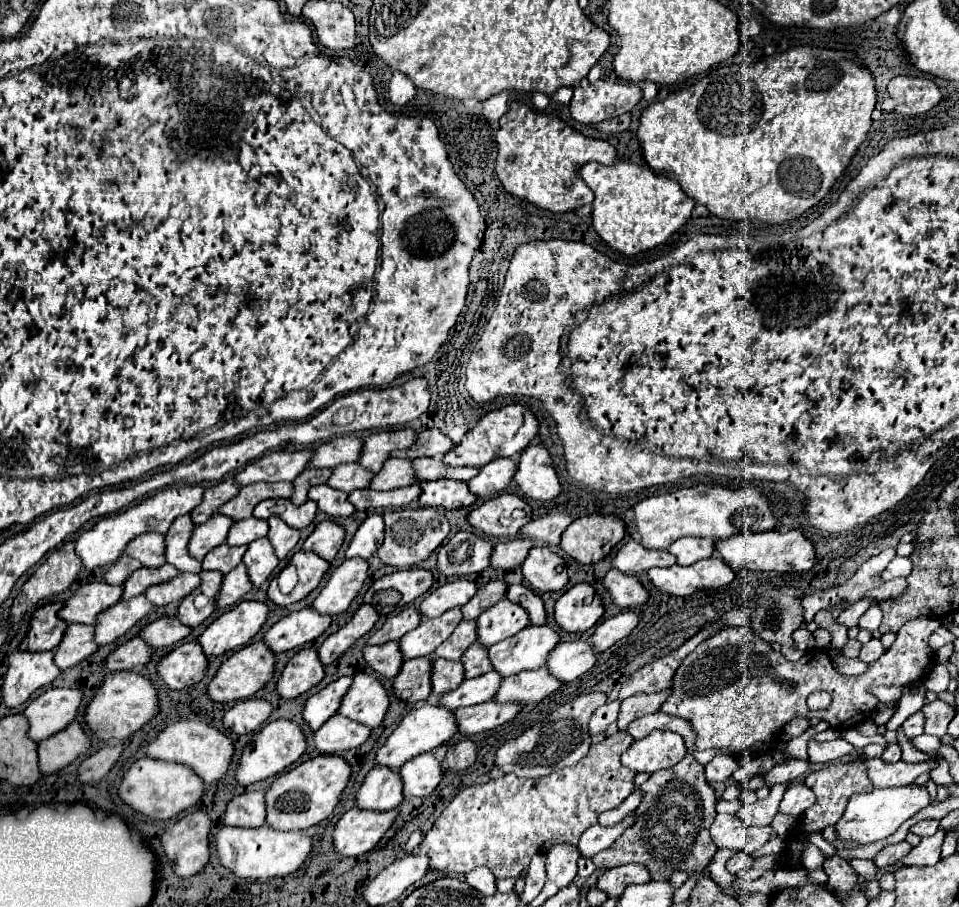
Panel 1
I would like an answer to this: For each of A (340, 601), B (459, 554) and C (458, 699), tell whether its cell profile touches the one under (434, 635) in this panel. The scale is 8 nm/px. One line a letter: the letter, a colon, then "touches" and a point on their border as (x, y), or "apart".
A: apart
B: apart
C: apart

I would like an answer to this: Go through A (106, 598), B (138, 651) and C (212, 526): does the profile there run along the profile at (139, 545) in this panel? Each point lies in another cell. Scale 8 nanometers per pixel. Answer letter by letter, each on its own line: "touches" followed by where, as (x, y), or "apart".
A: apart
B: apart
C: apart

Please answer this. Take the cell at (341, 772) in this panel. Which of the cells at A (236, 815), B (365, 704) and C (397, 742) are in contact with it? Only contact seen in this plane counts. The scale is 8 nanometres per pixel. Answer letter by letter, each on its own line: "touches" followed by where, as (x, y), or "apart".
A: touches (265, 808)
B: apart
C: apart

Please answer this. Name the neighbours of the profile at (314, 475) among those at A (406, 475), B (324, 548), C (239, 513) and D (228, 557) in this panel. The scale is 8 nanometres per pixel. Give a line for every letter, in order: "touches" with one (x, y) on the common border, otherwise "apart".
A: apart
B: apart
C: touches (293, 489)
D: apart

